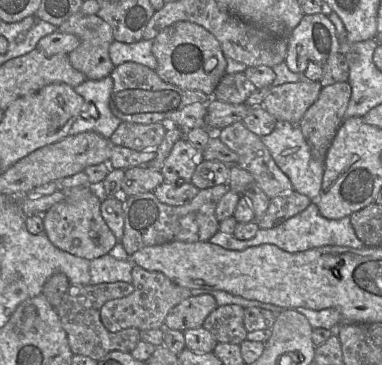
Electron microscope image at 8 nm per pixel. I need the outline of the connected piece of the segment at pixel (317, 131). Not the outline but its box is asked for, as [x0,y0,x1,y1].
[298,81,351,161]

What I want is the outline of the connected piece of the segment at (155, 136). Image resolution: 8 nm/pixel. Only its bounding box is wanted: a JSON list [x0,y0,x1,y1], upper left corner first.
[109,121,166,151]

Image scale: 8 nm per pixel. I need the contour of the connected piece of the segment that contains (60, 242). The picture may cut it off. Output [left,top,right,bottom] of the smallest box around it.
[42,185,117,260]

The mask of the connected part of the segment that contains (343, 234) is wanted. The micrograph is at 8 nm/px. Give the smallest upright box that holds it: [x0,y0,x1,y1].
[209,201,365,253]

